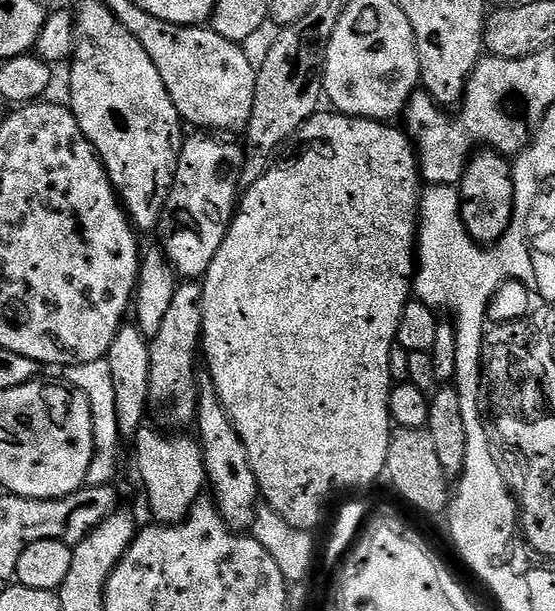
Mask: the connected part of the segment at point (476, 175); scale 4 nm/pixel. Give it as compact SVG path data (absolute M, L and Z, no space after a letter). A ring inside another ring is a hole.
M494 150L476 151L457 187L464 232L468 232L480 246L499 243L499 239L509 230L513 218L515 173L512 161Z

